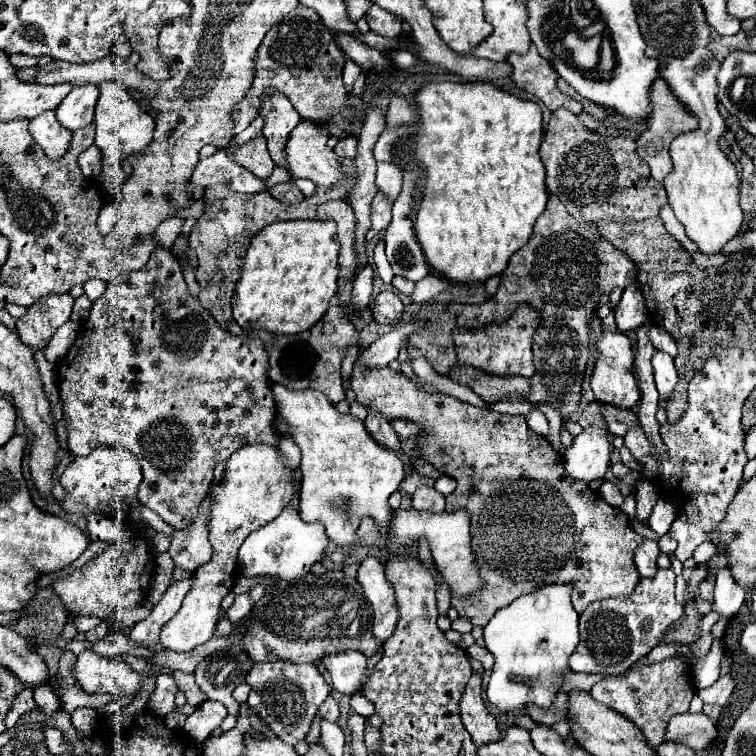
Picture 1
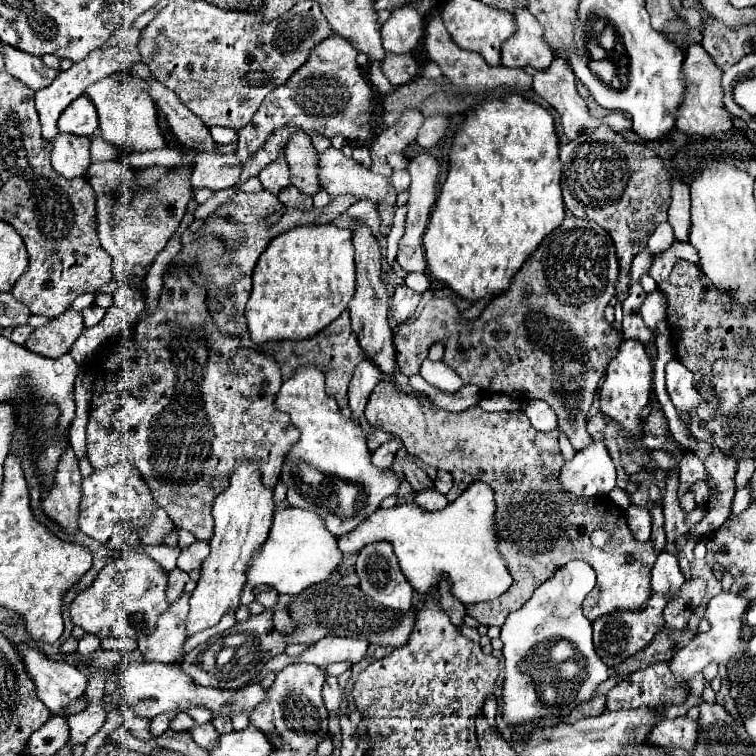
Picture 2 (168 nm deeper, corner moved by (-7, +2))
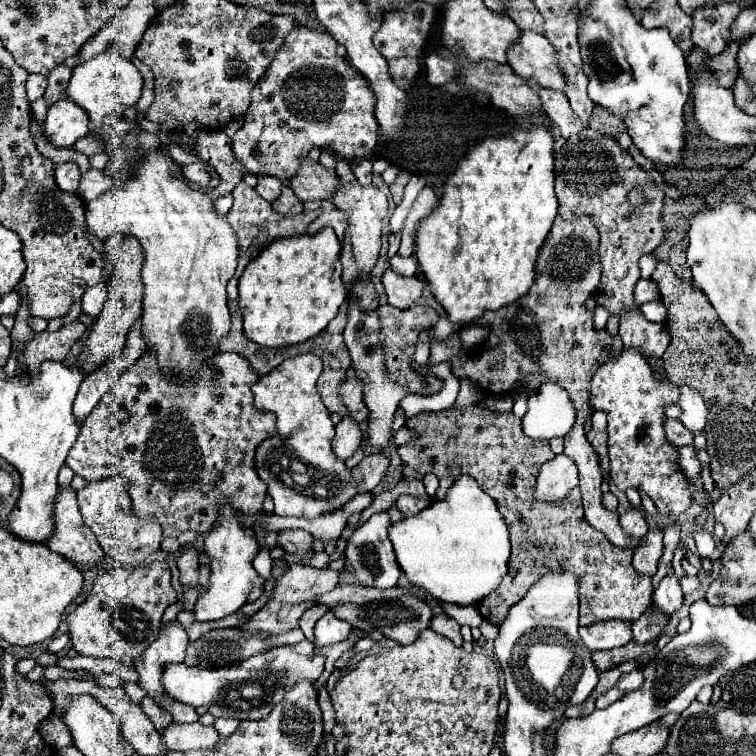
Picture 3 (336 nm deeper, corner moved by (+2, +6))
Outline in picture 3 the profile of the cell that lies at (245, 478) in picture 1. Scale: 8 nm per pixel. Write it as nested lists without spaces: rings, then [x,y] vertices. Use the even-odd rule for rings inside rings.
[[[224,506],[220,510],[218,522],[214,524],[212,532],[206,536],[206,548],[204,554],[212,558],[210,562],[210,586],[206,592],[198,598],[194,614],[196,620],[220,620],[228,614],[234,614],[242,604],[246,604],[248,594],[254,588],[264,588],[264,580],[256,574],[252,560],[258,554],[258,542],[246,532],[246,526],[242,526],[236,520],[236,512],[232,512],[232,506]]]

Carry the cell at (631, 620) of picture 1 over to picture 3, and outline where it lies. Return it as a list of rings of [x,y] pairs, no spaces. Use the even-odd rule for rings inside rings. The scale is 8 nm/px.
[[[596,622],[592,626],[580,628],[582,642],[588,646],[590,652],[596,650],[612,650],[618,646],[624,646],[632,640],[632,624],[630,622]]]

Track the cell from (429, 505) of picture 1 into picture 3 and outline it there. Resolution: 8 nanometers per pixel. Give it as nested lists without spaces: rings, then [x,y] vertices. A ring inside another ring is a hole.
[[[400,496],[396,500],[396,506],[398,506],[398,510],[404,516],[414,516],[416,512],[424,510],[426,506],[430,506],[430,502],[428,500],[422,500],[422,498],[414,498],[414,496]]]

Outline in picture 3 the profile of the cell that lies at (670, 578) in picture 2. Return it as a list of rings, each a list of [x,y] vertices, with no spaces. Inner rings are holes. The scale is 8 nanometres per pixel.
[[[668,572],[668,576],[662,578],[658,588],[654,590],[654,606],[658,606],[664,614],[672,616],[684,602],[684,594],[680,590],[680,584],[674,576],[674,572]]]

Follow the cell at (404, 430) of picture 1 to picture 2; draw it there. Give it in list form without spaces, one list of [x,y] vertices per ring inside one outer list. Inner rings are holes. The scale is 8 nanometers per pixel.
[[[393,436],[389,442],[385,442],[383,446],[379,446],[379,448],[373,452],[373,464],[377,464],[379,468],[391,468],[391,462],[393,462],[397,450],[403,448],[403,446],[405,446],[405,444],[403,444],[397,436]]]

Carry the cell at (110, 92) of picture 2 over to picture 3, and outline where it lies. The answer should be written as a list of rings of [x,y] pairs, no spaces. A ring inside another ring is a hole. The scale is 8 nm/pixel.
[[[106,50],[96,54],[94,58],[86,60],[84,64],[76,66],[66,90],[66,98],[86,110],[92,128],[98,132],[102,126],[104,116],[108,114],[122,114],[128,106],[134,106],[142,94],[142,76],[136,66],[118,54],[116,50]]]

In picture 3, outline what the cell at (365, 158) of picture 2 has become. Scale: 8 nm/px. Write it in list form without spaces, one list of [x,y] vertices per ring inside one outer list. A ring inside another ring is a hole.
[[[364,160],[364,162],[352,162],[352,172],[356,174],[358,182],[362,186],[370,186],[372,184],[372,164],[370,160]]]

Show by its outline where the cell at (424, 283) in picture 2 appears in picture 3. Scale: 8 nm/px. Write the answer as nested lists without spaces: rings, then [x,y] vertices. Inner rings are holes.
[[[396,254],[396,256],[390,260],[390,264],[396,266],[396,270],[400,270],[400,274],[404,274],[404,276],[414,276],[414,274],[418,272],[418,262],[416,262],[414,256],[402,258],[402,256]]]

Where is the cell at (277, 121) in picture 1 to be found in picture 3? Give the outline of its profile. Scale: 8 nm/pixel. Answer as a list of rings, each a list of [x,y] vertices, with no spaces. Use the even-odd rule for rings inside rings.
[[[308,158],[300,164],[300,170],[296,178],[290,180],[290,184],[302,202],[330,200],[336,188],[340,188],[340,182],[334,170],[328,170],[322,164],[316,164]]]

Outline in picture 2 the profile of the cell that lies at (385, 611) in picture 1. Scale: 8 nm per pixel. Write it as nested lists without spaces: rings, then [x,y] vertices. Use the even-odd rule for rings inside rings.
[[[377,542],[377,544],[369,544],[359,552],[355,570],[361,578],[361,590],[367,592],[369,598],[373,598],[377,604],[385,606],[385,608],[393,608],[397,614],[407,614],[411,608],[411,600],[413,600],[413,586],[409,584],[409,580],[405,578],[405,574],[399,568],[399,562],[393,554],[393,548],[385,542]]]

